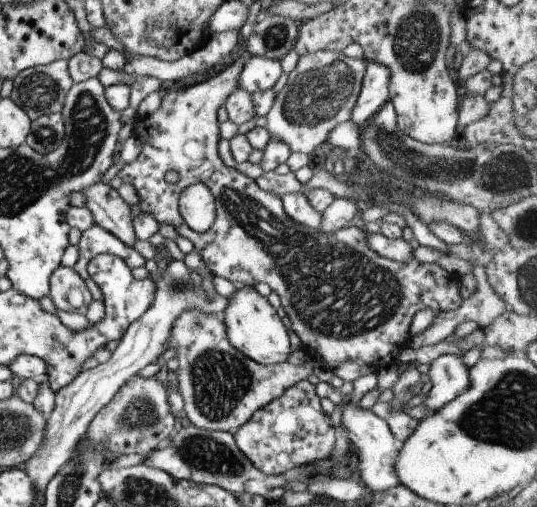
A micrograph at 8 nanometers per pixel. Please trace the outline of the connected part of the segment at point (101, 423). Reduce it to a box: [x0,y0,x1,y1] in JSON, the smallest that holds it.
[85,374,174,455]

